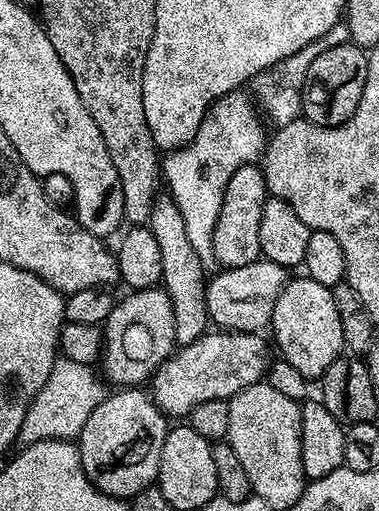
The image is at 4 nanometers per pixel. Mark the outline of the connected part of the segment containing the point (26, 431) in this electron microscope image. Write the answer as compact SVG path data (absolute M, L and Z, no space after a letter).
M63 355L57 356L52 373L35 399L28 404L28 410L22 419L19 440L24 445L33 445L35 441L79 438L82 427L86 427L86 419L90 419L90 411L94 411L94 407L98 407L98 403L102 403L106 396L105 382L99 377L100 382L92 372L93 366L74 363Z

